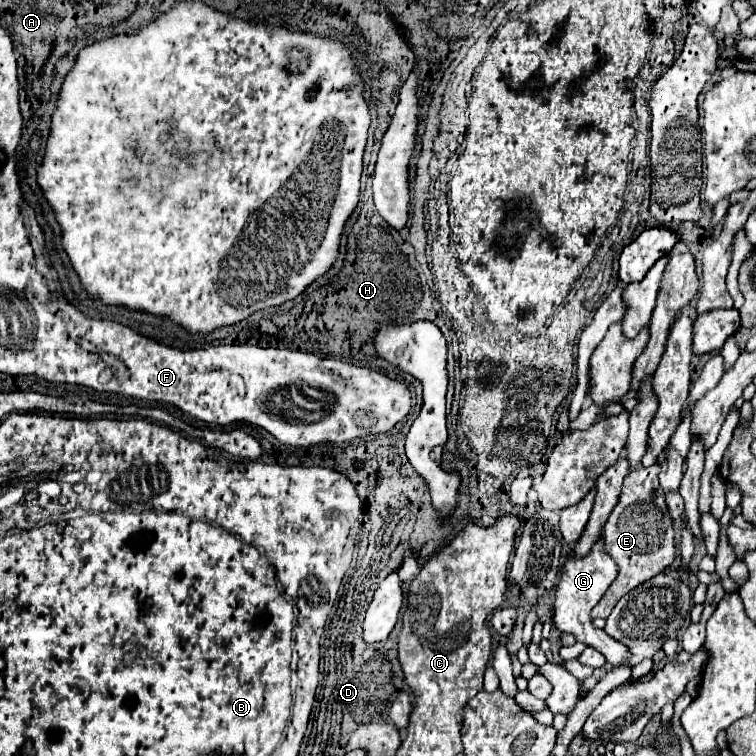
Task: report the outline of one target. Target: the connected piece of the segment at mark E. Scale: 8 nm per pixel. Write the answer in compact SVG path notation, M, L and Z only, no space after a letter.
M650 465L630 471L624 479L620 501L604 525L604 551L616 561L618 575L608 587L608 593L604 593L604 597L592 609L592 619L606 619L614 605L630 589L636 589L644 581L662 573L674 561L674 529L664 501L664 493L658 483L658 473L660 465Z

